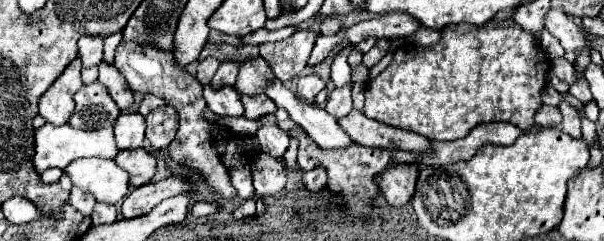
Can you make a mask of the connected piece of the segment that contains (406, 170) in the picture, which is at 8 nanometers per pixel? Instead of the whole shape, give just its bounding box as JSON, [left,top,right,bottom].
[377,166,419,208]

